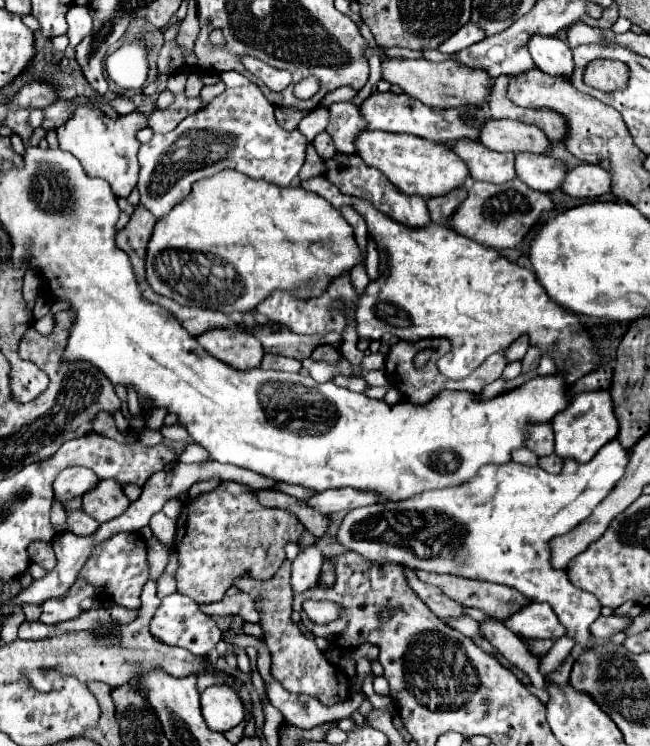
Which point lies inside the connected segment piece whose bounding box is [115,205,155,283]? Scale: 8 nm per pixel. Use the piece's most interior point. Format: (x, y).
(133, 239)

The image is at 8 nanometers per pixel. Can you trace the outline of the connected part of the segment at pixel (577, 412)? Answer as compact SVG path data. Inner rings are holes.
M589 391L575 395L571 403L553 417L551 425L555 431L555 453L563 459L575 459L579 463L591 461L595 453L619 433L619 421L613 413L613 399L609 391Z

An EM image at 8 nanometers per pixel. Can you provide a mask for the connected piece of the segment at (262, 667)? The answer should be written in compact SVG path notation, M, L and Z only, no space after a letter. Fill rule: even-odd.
M267 645L259 647L259 657L257 657L257 667L261 677L267 683L267 695L273 707L277 707L283 717L285 723L295 725L295 727L303 727L303 729L311 729L317 725L323 725L327 721L337 721L343 717L349 717L355 709L359 709L359 705L363 703L365 695L353 693L351 699L337 703L337 705L323 705L317 699L311 699L309 695L291 695L289 691L285 691L279 681L275 681L271 677L271 653L267 649Z

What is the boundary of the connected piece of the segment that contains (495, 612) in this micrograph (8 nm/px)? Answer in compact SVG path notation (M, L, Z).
M415 571L421 581L439 587L447 597L453 601L475 607L487 613L493 619L505 621L523 607L531 603L525 595L519 591L507 587L507 585L493 585L487 581L473 581L473 579L455 579L453 575L435 575L427 571Z

